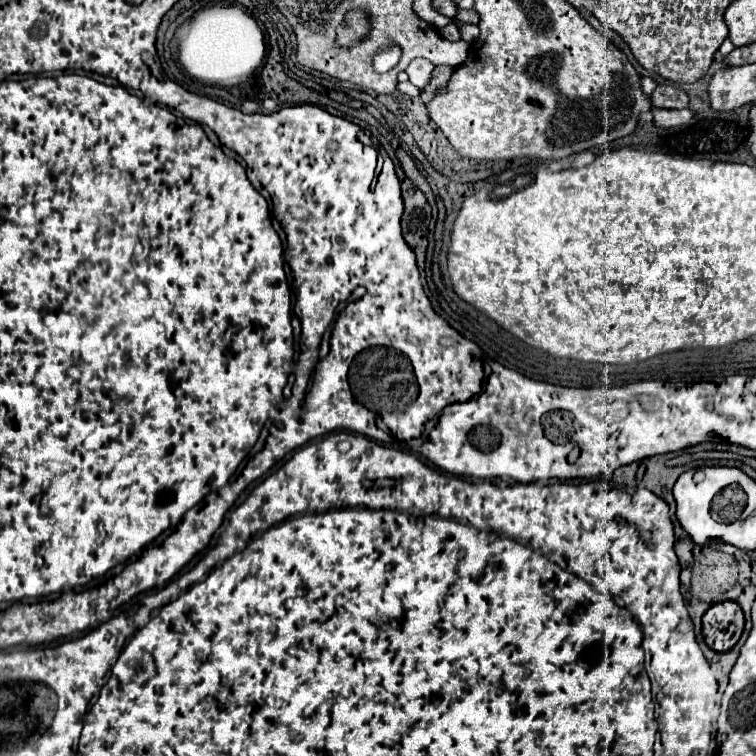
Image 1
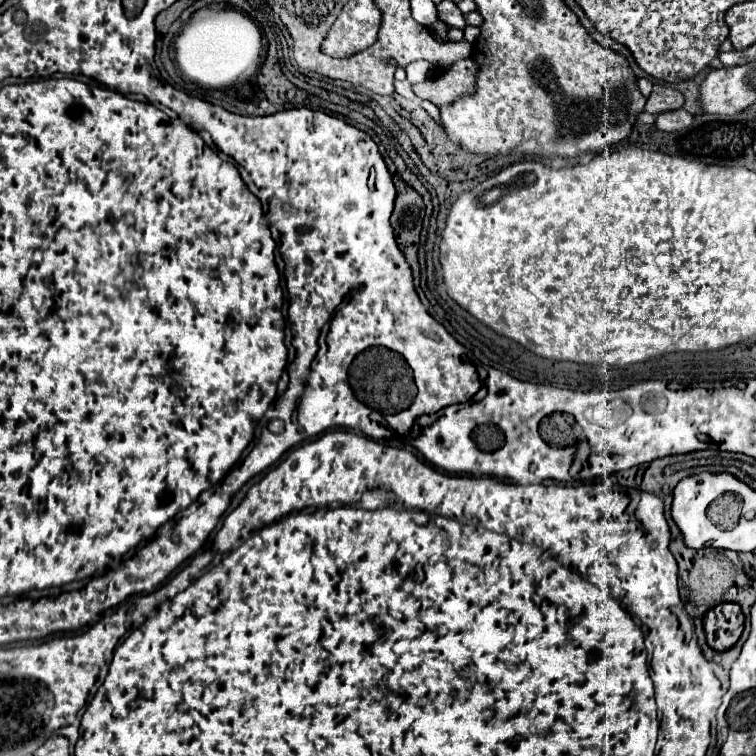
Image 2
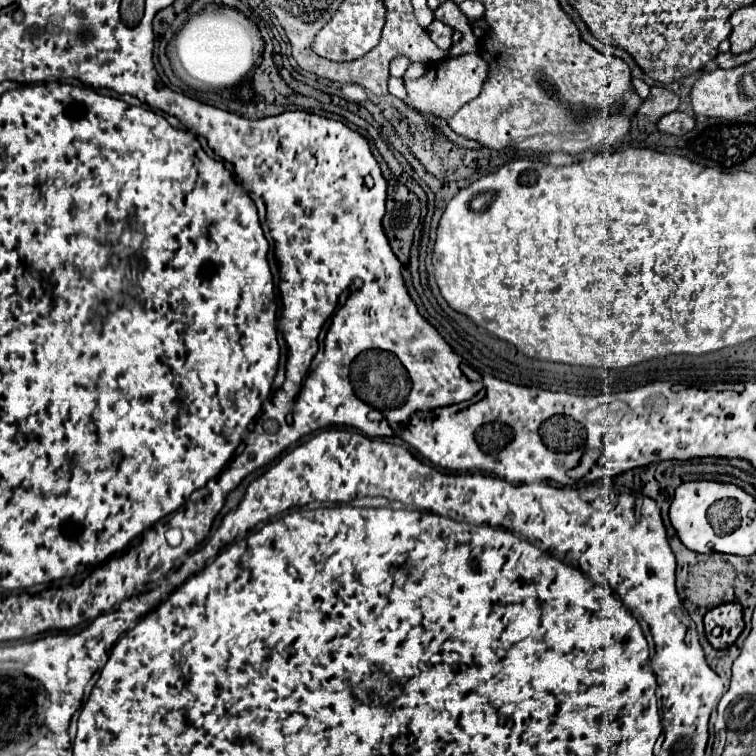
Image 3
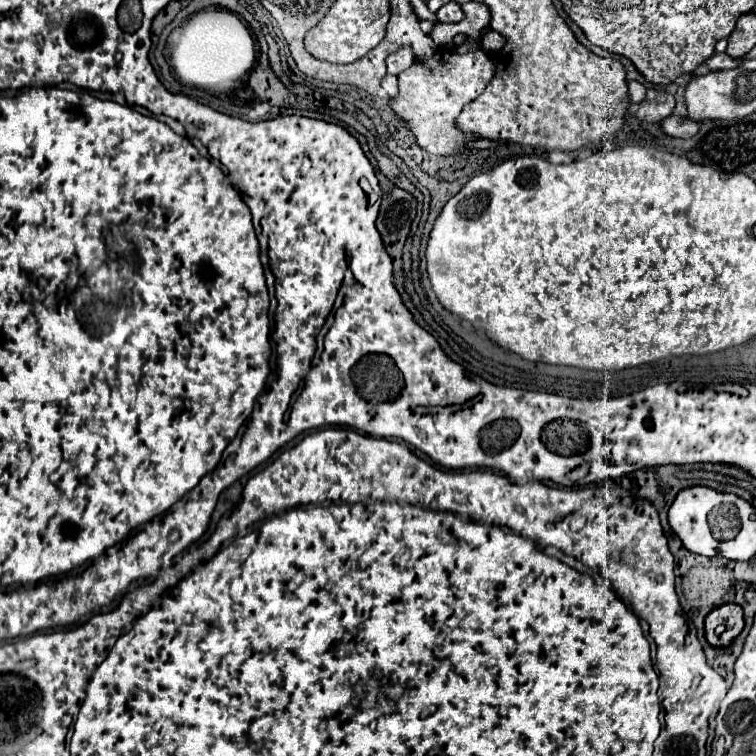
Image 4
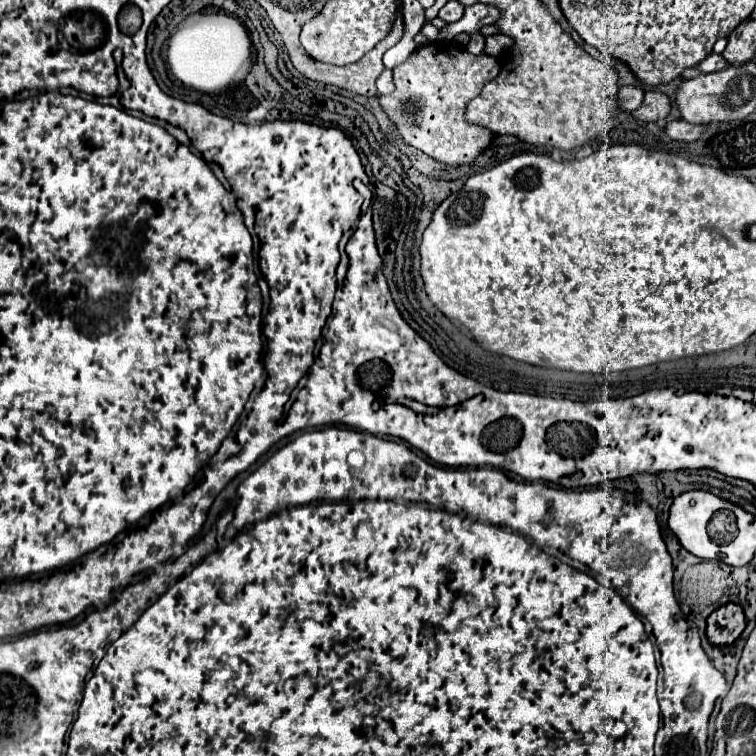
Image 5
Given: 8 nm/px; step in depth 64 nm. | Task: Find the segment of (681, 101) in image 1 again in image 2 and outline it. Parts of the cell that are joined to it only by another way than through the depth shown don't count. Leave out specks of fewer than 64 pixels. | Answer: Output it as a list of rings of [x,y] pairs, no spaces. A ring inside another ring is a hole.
[[[654,84],[652,88],[652,94],[644,106],[644,112],[650,112],[650,114],[662,114],[662,112],[672,112],[672,110],[678,110],[682,108],[684,104],[684,96],[670,88],[670,86],[660,86],[660,84]]]

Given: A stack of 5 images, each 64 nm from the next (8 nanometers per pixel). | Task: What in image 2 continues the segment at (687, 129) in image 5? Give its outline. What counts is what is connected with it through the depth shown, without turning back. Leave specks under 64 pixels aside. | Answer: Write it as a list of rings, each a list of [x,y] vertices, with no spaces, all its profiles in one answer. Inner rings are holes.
[[[684,108],[676,110],[676,112],[666,112],[656,116],[656,128],[662,132],[678,132],[684,130],[692,124],[692,114],[688,114]]]

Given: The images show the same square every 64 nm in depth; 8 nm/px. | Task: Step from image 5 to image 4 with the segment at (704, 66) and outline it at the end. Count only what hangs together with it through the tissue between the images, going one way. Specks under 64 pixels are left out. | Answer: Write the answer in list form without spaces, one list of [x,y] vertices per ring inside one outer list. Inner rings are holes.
[[[714,54],[714,56],[710,56],[710,58],[706,60],[706,66],[708,66],[710,70],[728,70],[728,68],[738,66],[738,64],[740,64],[740,62],[732,60],[728,54]]]

